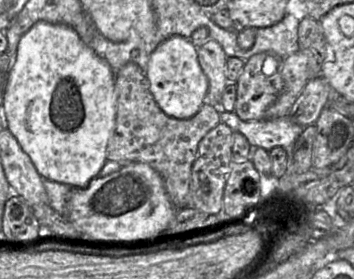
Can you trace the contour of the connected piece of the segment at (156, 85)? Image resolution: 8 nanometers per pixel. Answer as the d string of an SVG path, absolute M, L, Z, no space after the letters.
M173 35L159 44L149 57L146 77L156 104L171 118L191 119L205 103L209 83L199 64L197 47L190 39Z

